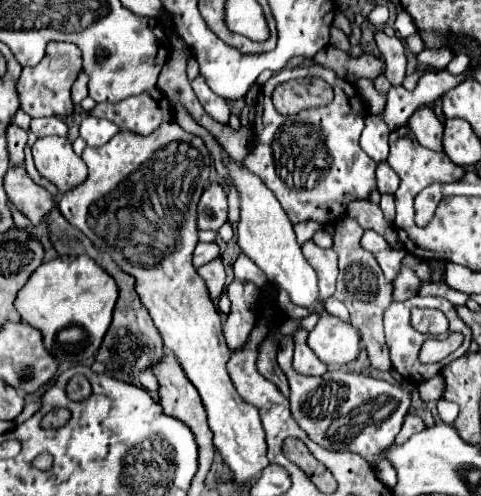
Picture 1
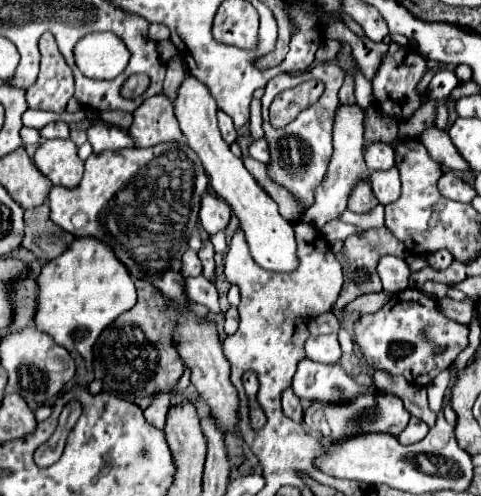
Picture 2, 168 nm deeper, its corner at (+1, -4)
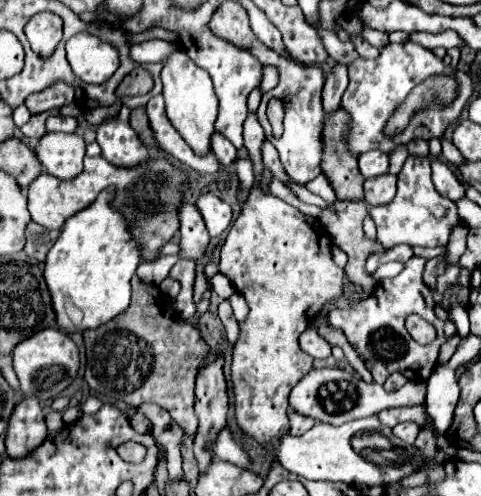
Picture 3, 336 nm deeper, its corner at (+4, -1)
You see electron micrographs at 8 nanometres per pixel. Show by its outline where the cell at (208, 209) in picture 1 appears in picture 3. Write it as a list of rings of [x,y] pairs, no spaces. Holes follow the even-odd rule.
[[[212,193],[200,195],[198,201],[196,201],[196,207],[200,209],[200,213],[204,217],[204,223],[208,227],[210,237],[218,237],[232,221],[230,205],[224,203],[220,197],[212,195]]]

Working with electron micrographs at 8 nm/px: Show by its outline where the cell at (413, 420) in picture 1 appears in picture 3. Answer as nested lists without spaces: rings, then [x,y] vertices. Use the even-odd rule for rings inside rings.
[[[412,421],[398,423],[398,425],[392,429],[392,433],[394,433],[396,437],[400,437],[402,441],[406,441],[406,443],[414,443],[414,441],[416,441],[416,435],[418,435],[418,425],[412,423]]]

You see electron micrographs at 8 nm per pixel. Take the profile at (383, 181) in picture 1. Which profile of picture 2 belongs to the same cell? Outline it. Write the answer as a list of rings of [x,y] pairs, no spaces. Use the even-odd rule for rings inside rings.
[[[397,168],[383,170],[383,172],[371,172],[369,182],[371,182],[375,198],[383,206],[395,202],[401,194],[401,182],[399,182],[399,170]]]

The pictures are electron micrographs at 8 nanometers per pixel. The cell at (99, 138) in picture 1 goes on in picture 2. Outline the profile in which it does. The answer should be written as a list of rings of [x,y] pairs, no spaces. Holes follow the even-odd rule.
[[[97,122],[95,126],[91,126],[87,130],[89,136],[89,144],[93,146],[95,154],[101,154],[105,150],[123,150],[123,148],[133,148],[135,142],[131,140],[131,136],[121,130],[119,126],[113,124],[105,124],[105,122]]]

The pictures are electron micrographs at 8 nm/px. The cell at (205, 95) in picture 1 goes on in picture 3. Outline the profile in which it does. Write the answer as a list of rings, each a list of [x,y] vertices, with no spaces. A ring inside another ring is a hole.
[[[222,133],[212,135],[212,149],[222,165],[230,165],[236,159],[236,147]]]

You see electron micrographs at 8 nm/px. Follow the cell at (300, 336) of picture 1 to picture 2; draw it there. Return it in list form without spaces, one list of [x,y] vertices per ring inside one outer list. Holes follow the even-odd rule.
[[[305,358],[299,362],[293,392],[301,400],[321,404],[345,404],[363,394],[377,394],[375,384],[357,384],[341,366],[319,366]]]

